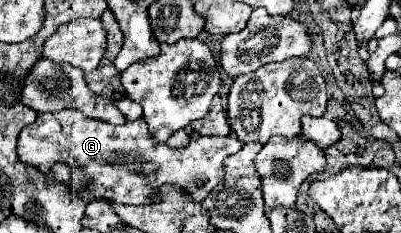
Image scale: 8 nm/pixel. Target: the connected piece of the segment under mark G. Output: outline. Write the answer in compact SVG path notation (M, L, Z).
M74 108L38 114L36 122L26 126L18 138L20 160L40 168L46 180L54 182L48 174L54 162L68 162L76 168L84 168L90 176L88 192L74 192L80 200L92 202L106 198L122 204L154 202L156 188L162 184L178 184L180 188L188 190L194 202L200 202L222 182L224 160L238 152L238 148L242 148L242 142L234 136L204 136L192 140L186 148L172 150L166 144L152 140L144 120L112 126L86 118Z

